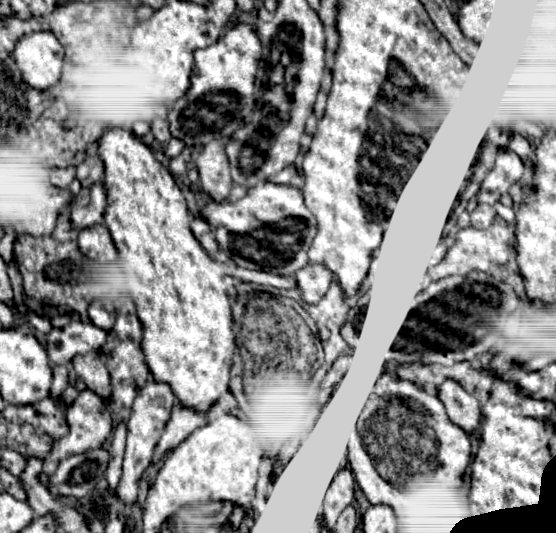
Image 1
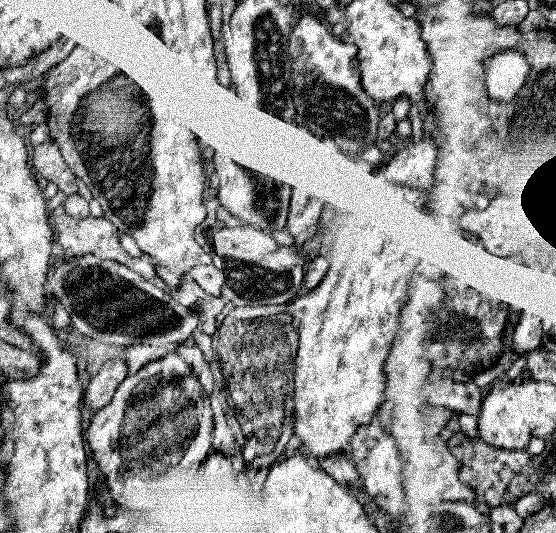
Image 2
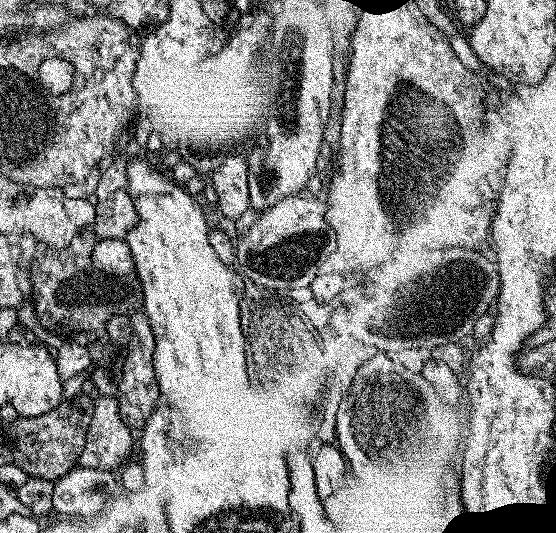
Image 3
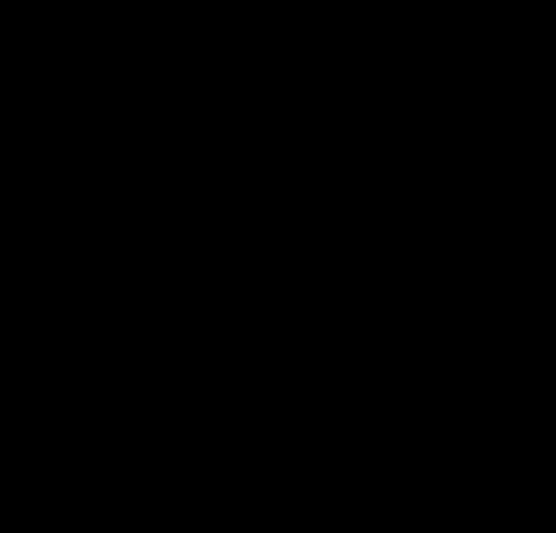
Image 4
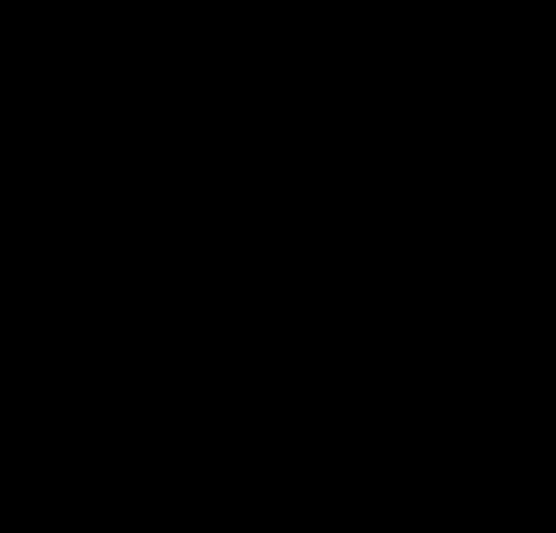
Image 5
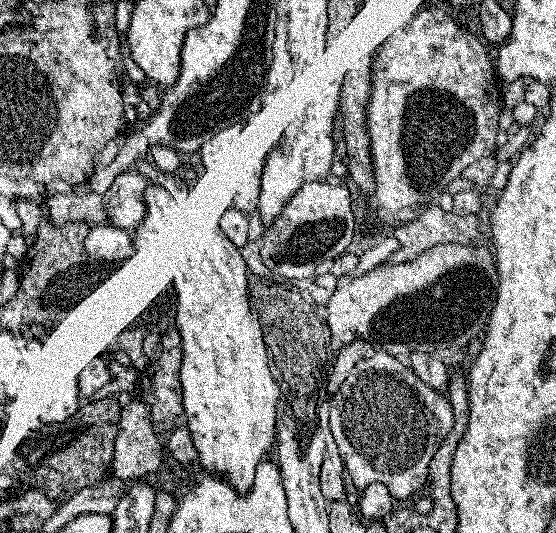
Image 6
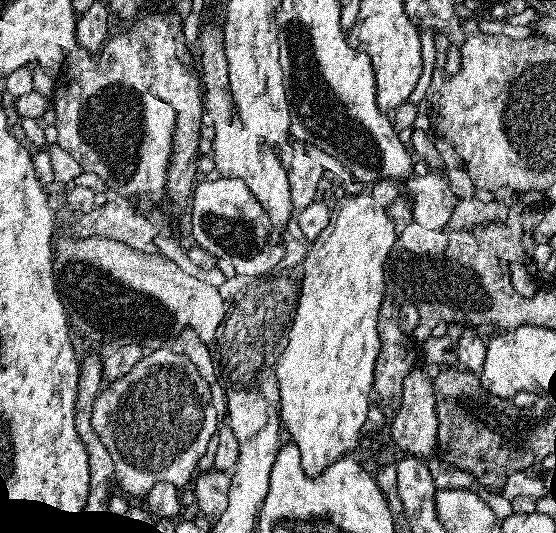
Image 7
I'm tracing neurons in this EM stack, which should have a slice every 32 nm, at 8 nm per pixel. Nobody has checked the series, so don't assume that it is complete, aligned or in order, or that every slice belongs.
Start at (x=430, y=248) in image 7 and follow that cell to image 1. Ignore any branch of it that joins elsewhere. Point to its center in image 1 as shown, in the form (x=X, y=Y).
(x=97, y=243)

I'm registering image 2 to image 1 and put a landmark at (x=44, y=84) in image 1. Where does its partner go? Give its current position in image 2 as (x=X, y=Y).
(x=500, y=102)

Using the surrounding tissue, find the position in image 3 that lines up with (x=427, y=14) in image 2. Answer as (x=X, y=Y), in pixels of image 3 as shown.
(x=135, y=33)

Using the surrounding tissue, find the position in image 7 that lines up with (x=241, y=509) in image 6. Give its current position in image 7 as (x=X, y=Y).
(x=314, y=486)

